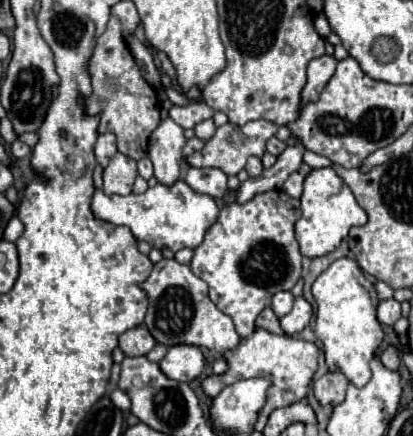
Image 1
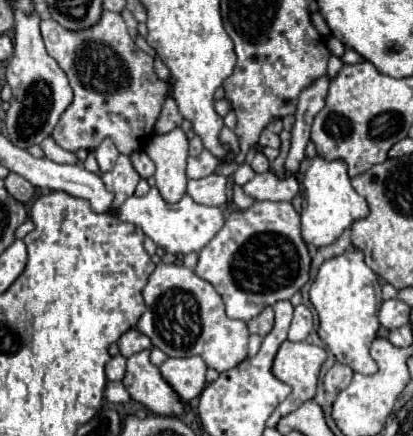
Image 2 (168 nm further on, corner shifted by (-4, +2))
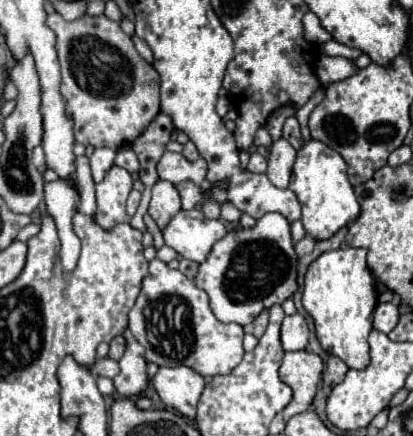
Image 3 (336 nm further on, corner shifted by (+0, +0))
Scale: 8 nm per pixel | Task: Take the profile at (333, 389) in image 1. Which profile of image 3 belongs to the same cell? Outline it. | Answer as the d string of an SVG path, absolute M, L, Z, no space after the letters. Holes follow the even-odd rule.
M329 356L327 366L325 366L325 372L323 372L323 384L325 384L325 388L333 388L335 384L339 384L345 378L347 370L349 368L347 368L347 364L341 358Z

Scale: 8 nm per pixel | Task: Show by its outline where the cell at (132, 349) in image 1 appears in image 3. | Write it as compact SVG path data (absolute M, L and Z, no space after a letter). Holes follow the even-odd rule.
M117 336L117 338L113 338L111 342L109 342L109 358L111 360L119 360L121 356L123 356L123 352L125 352L125 338L123 336Z

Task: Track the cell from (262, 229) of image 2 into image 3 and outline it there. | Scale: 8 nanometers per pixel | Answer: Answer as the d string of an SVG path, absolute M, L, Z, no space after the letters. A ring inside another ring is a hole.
M265 214L261 220L257 220L257 226L247 230L231 230L223 240L219 240L209 258L199 266L199 274L195 278L195 284L207 292L209 296L209 308L213 308L213 314L221 322L235 322L235 324L249 324L253 318L261 314L261 310L271 308L273 304L283 304L295 290L297 290L297 256L291 242L291 230L289 222L281 214Z

